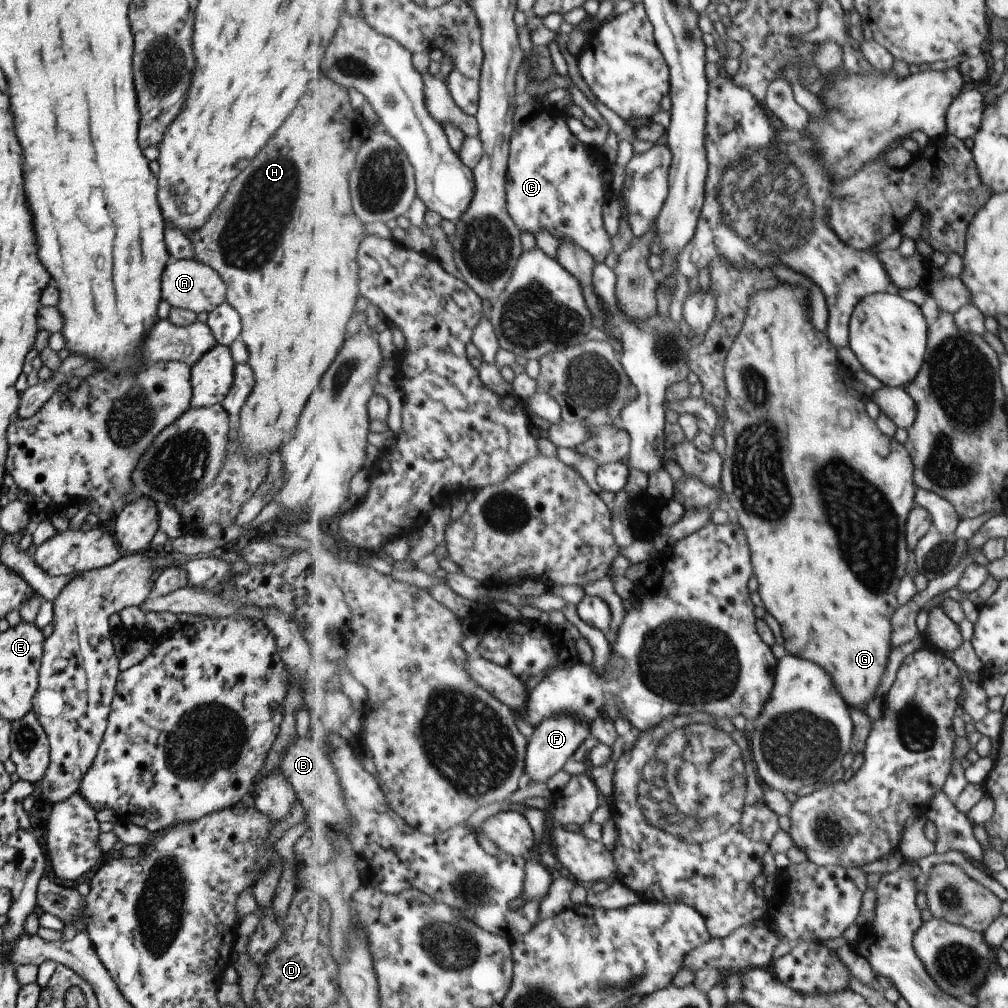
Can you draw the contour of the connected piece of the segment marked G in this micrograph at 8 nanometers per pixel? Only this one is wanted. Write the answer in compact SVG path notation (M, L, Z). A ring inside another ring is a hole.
M781 284L777 288L758 290L750 296L748 312L741 332L738 334L733 346L726 358L726 414L724 424L724 438L727 444L725 448L724 467L722 472L722 485L727 499L731 504L738 520L745 530L748 543L751 547L754 575L757 578L758 592L767 612L771 612L785 630L785 650L795 656L803 656L819 666L823 666L831 675L834 687L851 707L865 709L867 704L878 694L878 688L886 676L887 667L890 664L892 648L892 635L894 634L893 614L901 605L898 601L898 590L903 577L907 572L907 560L909 560L909 544L906 539L906 524L910 512L917 504L915 497L919 489L914 481L914 460L905 444L897 442L894 437L883 434L875 420L871 420L863 408L861 412L853 406L859 404L853 396L845 394L845 380L837 374L837 348L829 342L829 338L821 338L823 334L817 332L817 328L811 322L811 290L805 286L793 286L793 284ZM775 412L785 412L785 422L779 422L777 418L771 418ZM829 422L831 428L835 428L835 436L829 438Z

